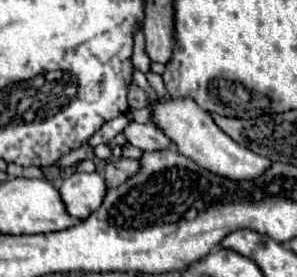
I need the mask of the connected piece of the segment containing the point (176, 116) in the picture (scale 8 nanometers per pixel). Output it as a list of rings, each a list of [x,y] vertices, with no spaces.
[[[191,98],[169,100],[169,102],[153,102],[151,110],[153,110],[153,122],[173,140],[177,150],[183,156],[191,158],[201,168],[205,168],[205,170],[209,170],[217,176],[225,176],[227,180],[255,180],[257,176],[263,176],[269,170],[269,164],[273,164],[271,160],[265,160],[263,156],[257,156],[249,148],[231,140],[213,122],[211,114],[201,110]]]

